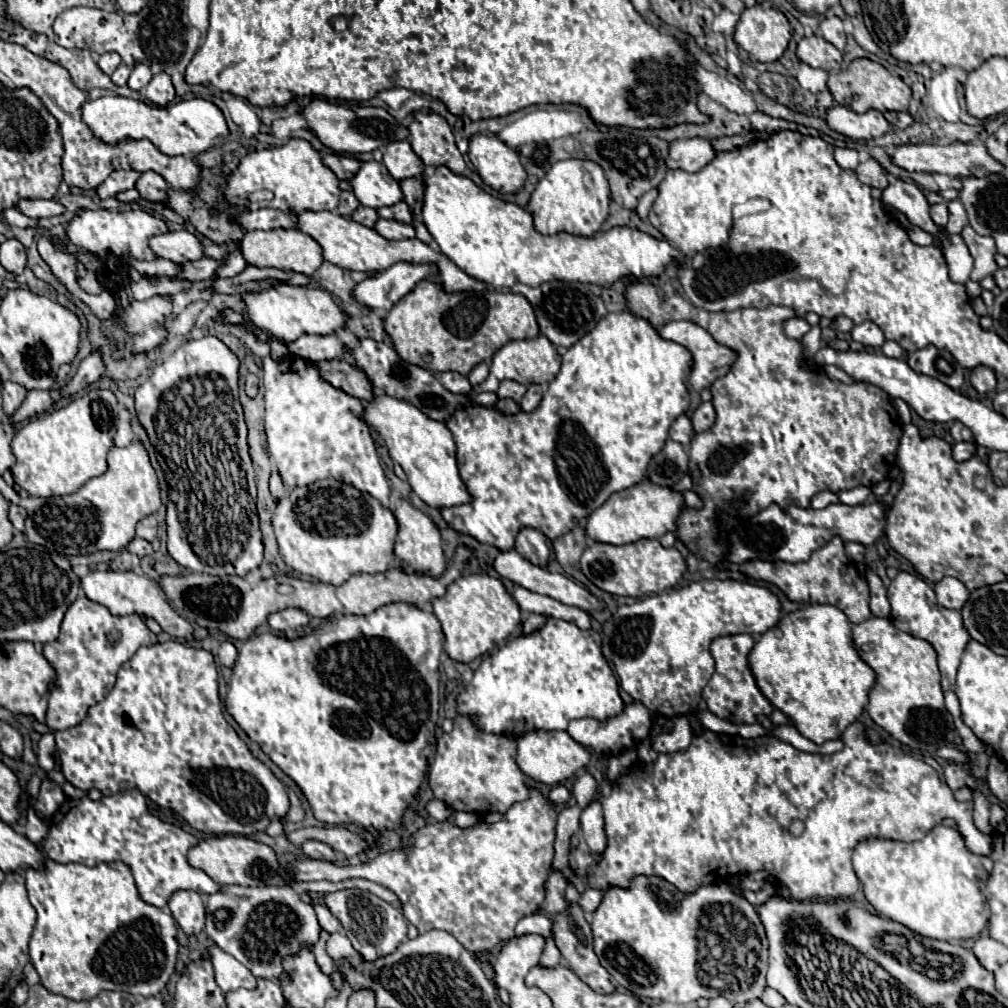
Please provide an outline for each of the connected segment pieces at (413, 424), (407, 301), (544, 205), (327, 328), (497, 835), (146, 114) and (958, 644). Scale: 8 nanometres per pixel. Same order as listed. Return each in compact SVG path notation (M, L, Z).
M382 392L372 396L362 412L362 418L384 438L392 460L402 466L408 476L408 484L430 508L470 502L470 494L458 476L452 434L442 422L434 422L432 418L426 418L426 414L422 414L416 406L410 406L398 398L390 398Z
M426 280L406 294L384 318L384 330L404 362L442 374L448 370L468 374L476 364L490 360L504 344L538 336L538 322L530 302L514 292L456 292L446 294Z
M562 160L556 162L550 172L538 182L528 210L534 218L534 228L540 234L568 232L574 236L590 238L590 234L600 232L610 206L610 190L602 168L590 160Z
M280 282L262 292L246 292L244 304L248 318L282 342L292 342L300 334L334 334L346 322L346 314L334 302L330 292L316 286L290 286Z
M530 788L532 790L532 796L522 800L522 802L516 802L514 806L510 806L510 810L502 816L500 822L494 822L494 824L486 824L486 822L478 822L470 828L458 828L456 824L450 824L450 822L434 822L434 824L428 824L424 828L416 832L410 839L408 850L396 850L396 852L382 852L378 854L374 860L370 860L368 864L360 864L360 866L338 866L338 864L332 864L332 862L324 862L324 860L312 860L312 858L296 858L294 862L288 864L288 870L286 870L286 884L292 886L294 882L312 882L312 880L330 880L330 882L340 882L340 880L348 880L348 878L366 878L366 880L372 880L392 892L398 894L398 898L402 900L402 912L404 916L418 928L418 932L428 932L432 928L438 928L438 930L446 930L450 934L454 934L454 938L470 952L478 952L478 950L494 950L496 946L500 946L502 942L514 938L514 928L516 924L524 918L524 916L530 916L534 914L540 904L544 902L546 898L546 880L552 872L552 856L554 856L554 822L558 818L556 814L556 808L554 804L538 790L538 788Z
M104 96L84 104L82 120L92 128L92 132L98 138L102 138L108 144L116 144L122 138L134 140L146 138L158 150L170 156L176 154L198 156L200 152L206 152L208 148L222 144L224 138L230 136L230 128L226 124L222 110L204 98L182 100L172 106L150 106L142 100L132 100L124 96Z
M898 572L898 576L892 580L888 588L888 600L892 606L892 624L898 630L922 638L934 646L938 654L938 664L942 664L942 690L954 690L954 678L962 660L962 650L966 648L966 642L972 640L968 630L962 626L962 614L958 610L938 606L934 590L922 578L912 576L908 572Z

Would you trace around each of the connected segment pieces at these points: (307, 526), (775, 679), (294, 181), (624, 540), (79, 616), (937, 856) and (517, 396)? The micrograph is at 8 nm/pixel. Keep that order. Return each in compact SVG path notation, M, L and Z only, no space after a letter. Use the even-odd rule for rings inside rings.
M324 478L308 486L296 486L292 492L288 492L286 498L276 502L272 524L278 540L278 552L284 558L286 566L326 584L340 586L352 574L358 572L368 574L386 572L390 568L390 562L394 560L394 538L398 528L392 510L384 508L374 496L354 490L354 486L342 482L340 478Z
M828 604L804 606L786 614L774 628L760 636L748 654L748 664L760 692L770 700L770 704L782 710L798 732L816 744L840 738L844 730L864 712L864 706L868 704L868 690L874 686L872 668L860 660L852 644L852 624L842 610Z
M292 138L288 144L280 148L264 148L254 150L242 158L238 168L228 174L226 188L224 188L224 200L228 206L244 206L248 210L270 206L278 210L330 210L336 212L340 198L340 186L338 178L330 168L326 168L318 156L318 152L310 146L310 142ZM256 190L268 190L272 192L270 200L264 200L260 204L252 204L242 198L242 194L250 194Z
M644 480L632 488L612 494L598 510L594 510L588 516L586 534L596 542L606 542L614 546L636 542L640 538L660 538L666 532L674 532L676 516L680 514L682 506L682 494Z
M86 596L76 598L70 604L68 612L64 614L58 640L48 642L48 644L42 646L44 658L56 670L56 682L50 690L50 700L48 700L46 724L52 730L66 730L66 728L76 726L78 722L82 722L88 708L98 704L102 698L106 698L106 694L114 688L116 674L118 674L120 666L124 662L128 662L140 646L152 646L152 644L156 644L156 634L142 622L140 616L136 616L136 614L132 614L132 616L112 616L104 606L88 600Z
M934 826L920 842L866 840L852 856L854 872L862 882L866 900L880 916L908 926L912 932L936 940L978 938L990 920L990 906L982 898L980 882L994 868L992 858L966 850L956 828Z
M502 380L498 392L496 392L500 398L512 398L516 402L522 400L522 394L526 394L526 386L520 384L520 382L514 382L514 380Z

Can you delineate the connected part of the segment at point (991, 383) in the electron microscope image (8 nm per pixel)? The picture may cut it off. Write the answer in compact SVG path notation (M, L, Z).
M986 366L974 368L972 374L970 374L970 382L972 382L972 386L974 386L980 394L994 392L994 390L996 390L996 384L998 384L994 370L990 370L990 368L986 368Z

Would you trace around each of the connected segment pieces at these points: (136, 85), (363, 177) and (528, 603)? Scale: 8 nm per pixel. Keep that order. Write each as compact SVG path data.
M136 64L136 66L132 68L128 86L130 86L132 90L142 90L142 88L150 82L150 78L152 78L152 70L150 70L150 66L146 66L146 64Z
M364 162L350 180L354 196L362 206L382 208L402 200L402 190L382 162Z
M514 586L512 596L514 596L514 600L518 602L518 606L524 612L544 614L544 616L550 616L550 618L560 618L560 620L576 624L580 630L588 630L590 628L590 616L584 610L576 608L576 606L562 604L562 602L550 598L550 596L542 596L542 594L530 592L530 590L522 588L522 586Z

